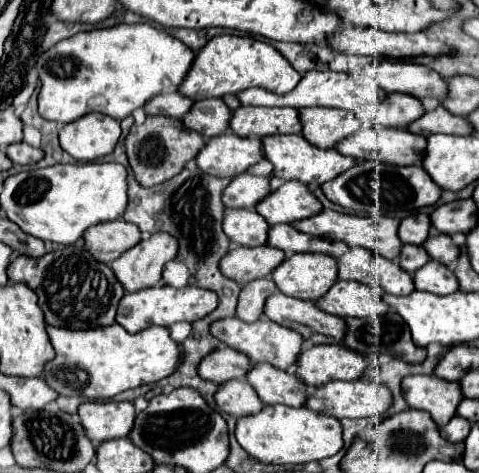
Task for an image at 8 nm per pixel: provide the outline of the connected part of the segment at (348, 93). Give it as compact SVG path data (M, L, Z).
M307 72L301 78L301 84L295 86L295 90L287 94L273 94L263 88L249 88L249 92L237 94L241 104L251 104L251 106L293 106L293 108L309 108L309 106L331 106L331 108L341 108L341 110L351 110L359 104L369 104L369 102L381 102L387 98L387 92L383 92L379 86L375 88L363 88L355 84L355 80L345 74L345 72Z

